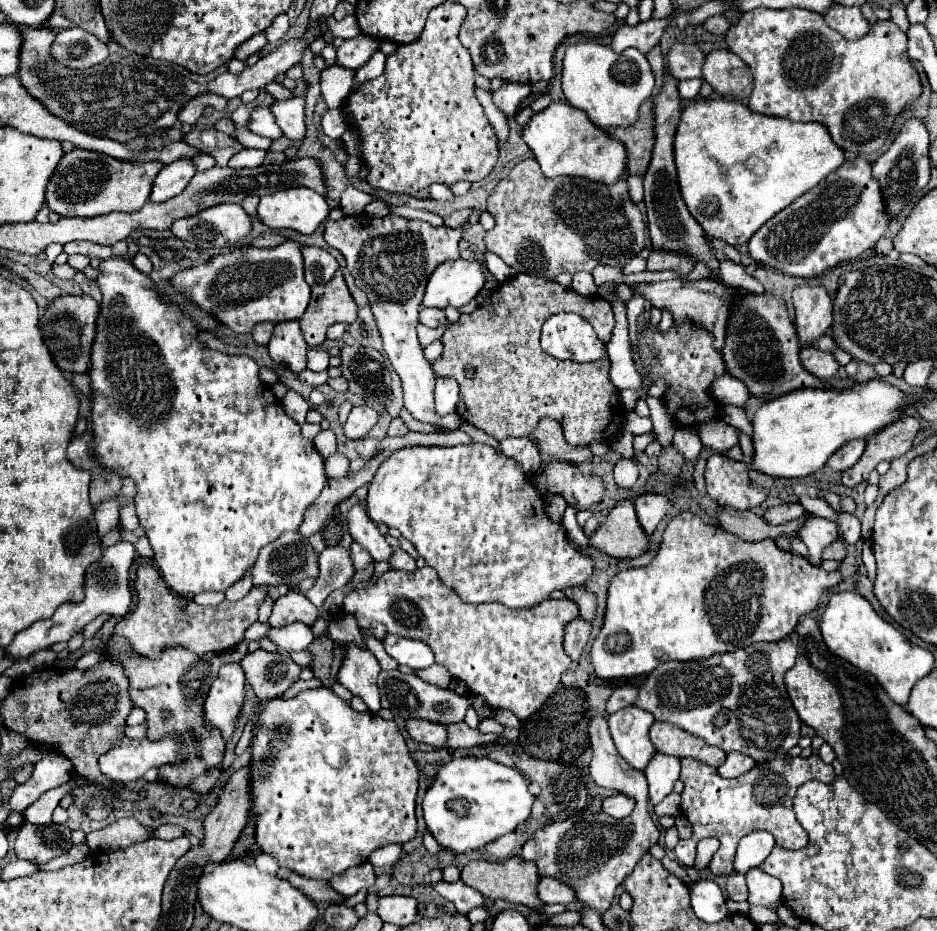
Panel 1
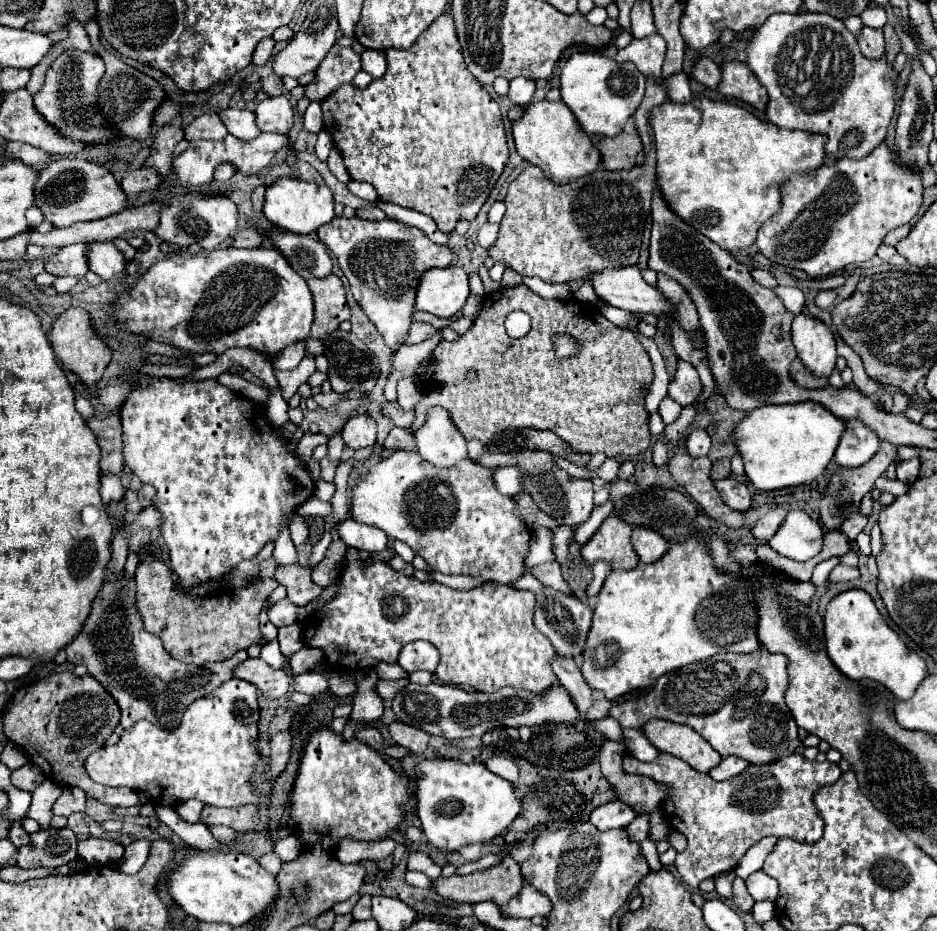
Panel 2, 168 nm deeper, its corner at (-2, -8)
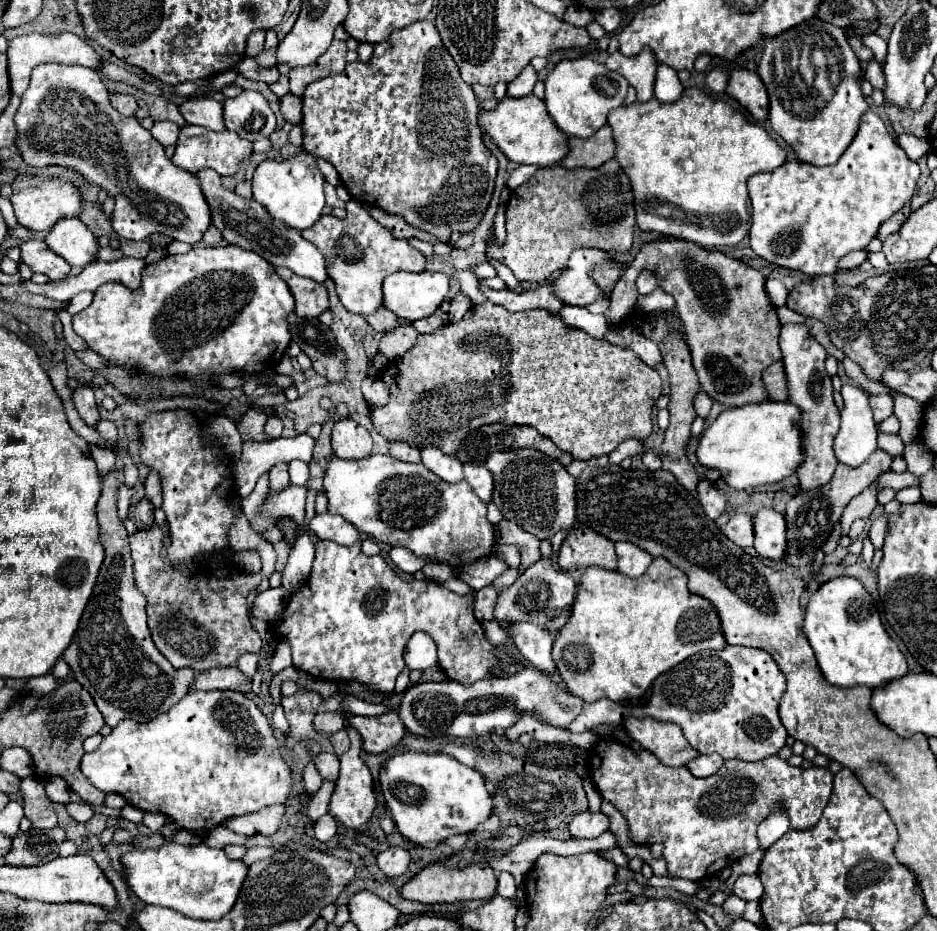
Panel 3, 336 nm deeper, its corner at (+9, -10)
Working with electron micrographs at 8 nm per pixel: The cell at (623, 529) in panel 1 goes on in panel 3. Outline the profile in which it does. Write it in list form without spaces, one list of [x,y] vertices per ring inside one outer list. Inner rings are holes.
[[[586,526],[574,528],[564,538],[558,552],[558,566],[566,572],[586,570],[590,566],[614,570],[616,562],[618,560],[614,552],[614,542]]]

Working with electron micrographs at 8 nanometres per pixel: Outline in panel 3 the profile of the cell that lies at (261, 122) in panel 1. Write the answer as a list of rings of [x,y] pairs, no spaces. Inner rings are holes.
[[[196,96],[188,98],[180,106],[180,114],[188,124],[204,126],[208,130],[224,130],[222,120],[222,104],[216,102],[212,96]]]

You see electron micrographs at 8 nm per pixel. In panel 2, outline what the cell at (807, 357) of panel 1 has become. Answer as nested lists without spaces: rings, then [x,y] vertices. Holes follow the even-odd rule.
[[[795,358],[791,364],[791,376],[803,388],[825,388],[829,384],[827,378],[823,378],[823,376],[817,378],[813,372],[809,372],[799,358]]]

